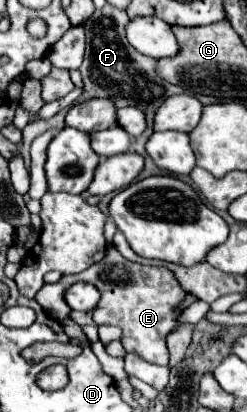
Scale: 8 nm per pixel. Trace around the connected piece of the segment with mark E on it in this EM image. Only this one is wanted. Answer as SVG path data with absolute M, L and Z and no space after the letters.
M109 245L103 261L91 265L89 269L81 273L65 275L57 283L47 283L35 295L35 301L43 307L43 311L49 317L62 322L71 312L64 299L65 290L69 287L69 283L77 283L77 281L89 281L101 291L101 301L93 313L93 319L97 325L119 325L123 329L121 343L123 343L125 353L129 351L141 353L143 359L157 363L157 365L169 363L169 351L165 345L165 337L169 335L169 331L173 331L179 319L175 305L187 295L183 293L183 289L179 289L169 269L131 263L113 245Z

